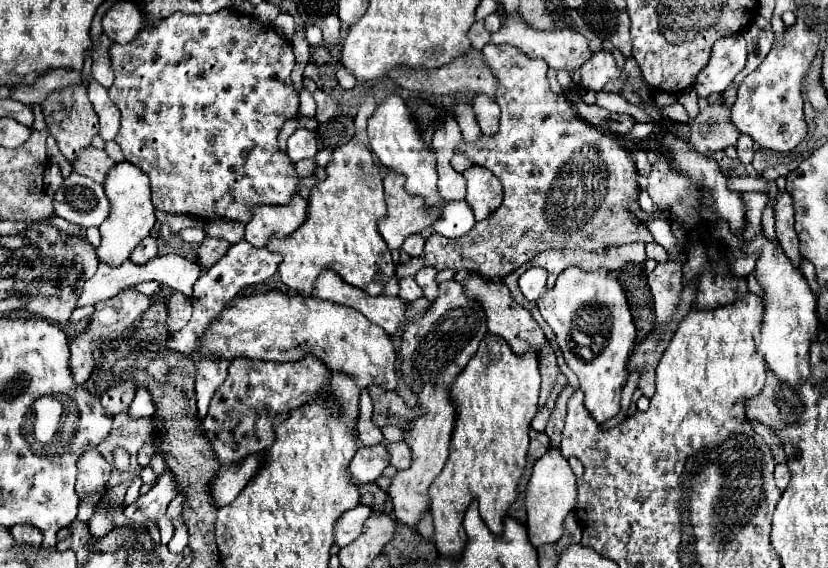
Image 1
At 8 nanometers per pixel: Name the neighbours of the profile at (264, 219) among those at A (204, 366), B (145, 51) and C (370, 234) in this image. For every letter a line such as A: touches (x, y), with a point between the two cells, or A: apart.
A: apart
B: touches (269, 205)
C: touches (294, 230)

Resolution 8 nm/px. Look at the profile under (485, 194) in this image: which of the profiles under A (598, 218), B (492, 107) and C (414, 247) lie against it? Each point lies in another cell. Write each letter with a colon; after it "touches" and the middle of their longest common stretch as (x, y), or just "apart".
A: touches (502, 190)
B: apart
C: apart

